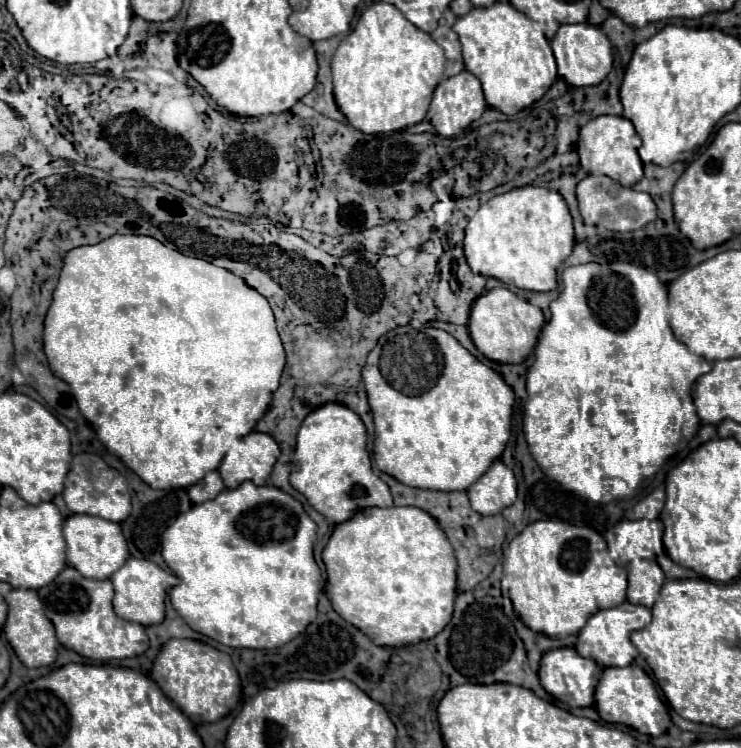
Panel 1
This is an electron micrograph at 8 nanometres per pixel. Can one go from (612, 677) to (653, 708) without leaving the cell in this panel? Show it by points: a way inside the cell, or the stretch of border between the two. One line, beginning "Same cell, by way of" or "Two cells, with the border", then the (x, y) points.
Same cell, by way of (621, 681), (634, 693), (648, 700)

